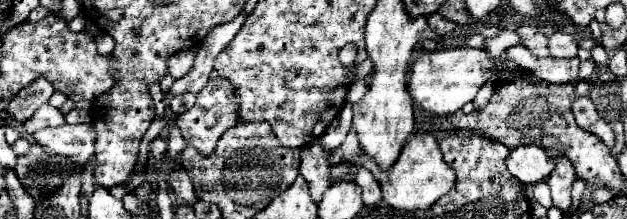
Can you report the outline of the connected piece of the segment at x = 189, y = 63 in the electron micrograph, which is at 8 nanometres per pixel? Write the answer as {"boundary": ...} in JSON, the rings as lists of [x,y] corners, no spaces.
{"boundary":[[[183,50],[183,52],[177,52],[175,56],[171,56],[171,60],[167,62],[167,72],[179,80],[183,78],[191,68],[193,68],[193,60],[195,60],[195,52],[193,50]]]}

